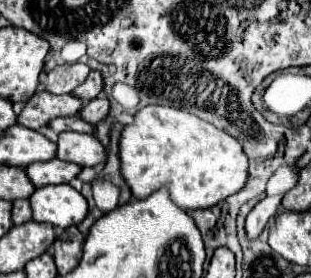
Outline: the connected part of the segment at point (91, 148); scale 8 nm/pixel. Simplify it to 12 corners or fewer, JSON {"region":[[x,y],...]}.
{"region":[[62,132],[58,158],[98,166],[108,154],[92,134]]}

